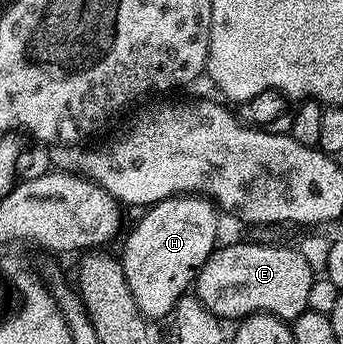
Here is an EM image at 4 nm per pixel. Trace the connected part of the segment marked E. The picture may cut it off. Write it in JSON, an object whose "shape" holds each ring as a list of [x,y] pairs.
{"shape":[[[253,241],[224,245],[214,249],[197,271],[195,292],[207,311],[222,319],[244,319],[251,313],[270,313],[286,323],[292,323],[307,312],[307,295],[311,295],[315,272],[300,248],[256,245]]]}

